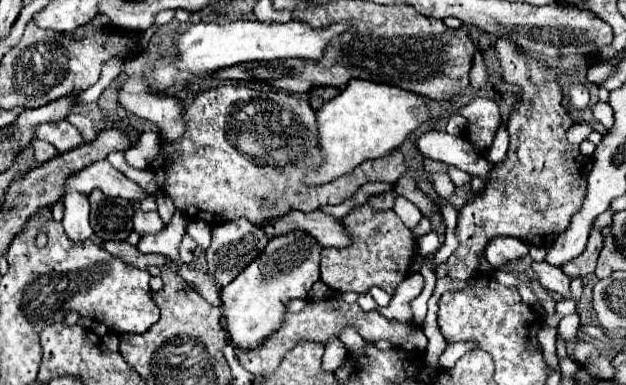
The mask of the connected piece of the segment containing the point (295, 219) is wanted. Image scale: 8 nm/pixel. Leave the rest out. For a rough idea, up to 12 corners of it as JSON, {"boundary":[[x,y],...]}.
{"boundary":[[291,211],[261,223],[267,239],[305,231],[321,247],[351,243],[321,211]]}

